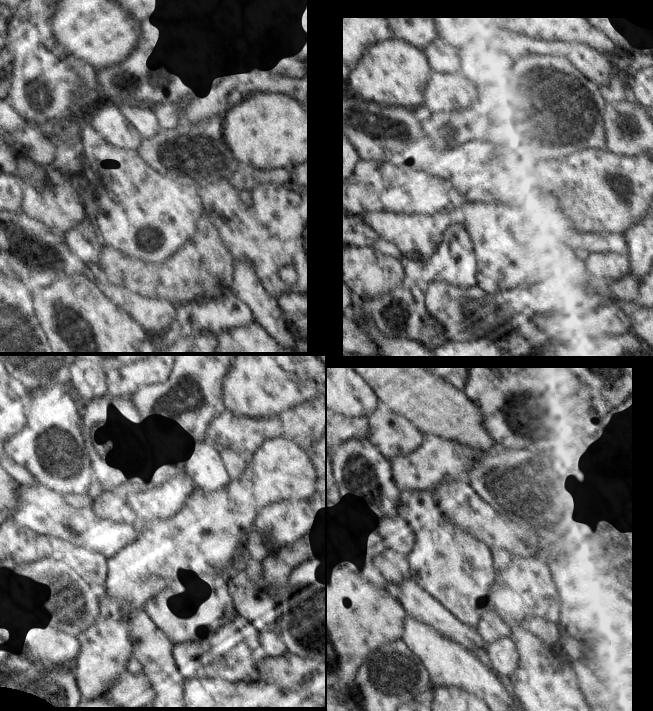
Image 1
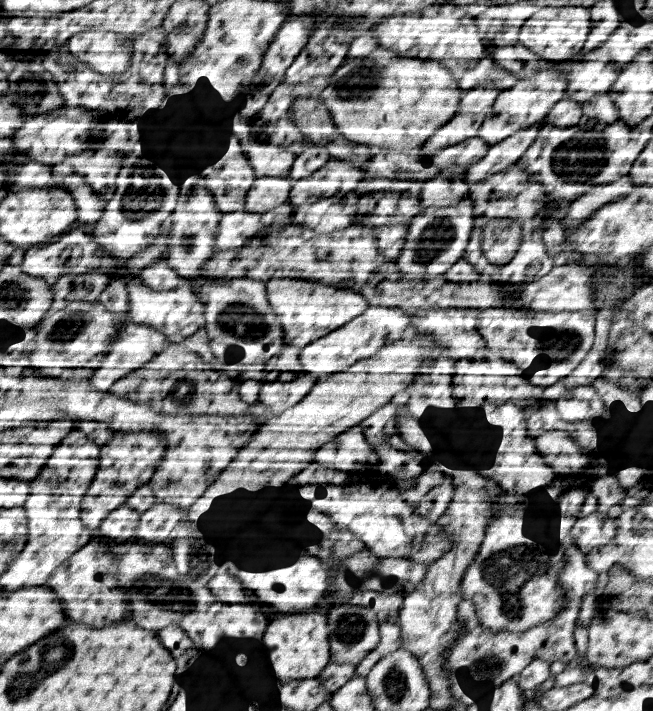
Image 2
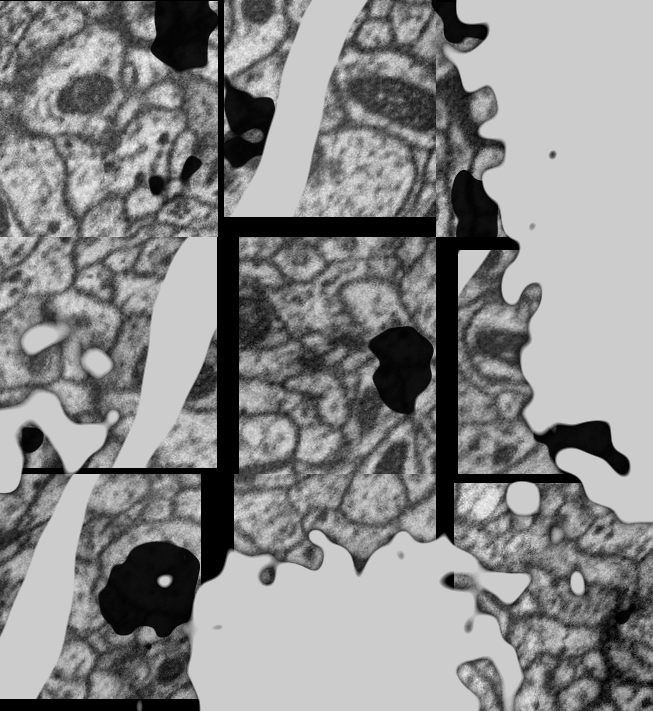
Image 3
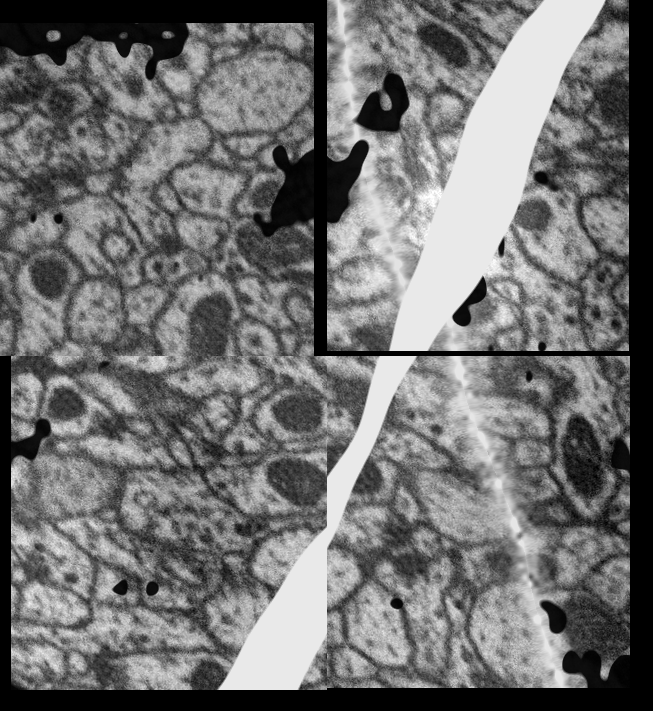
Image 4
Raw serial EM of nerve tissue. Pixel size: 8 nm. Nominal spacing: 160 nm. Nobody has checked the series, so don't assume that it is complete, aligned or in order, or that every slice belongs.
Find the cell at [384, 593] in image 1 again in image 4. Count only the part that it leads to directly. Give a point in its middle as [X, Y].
[263, 91]

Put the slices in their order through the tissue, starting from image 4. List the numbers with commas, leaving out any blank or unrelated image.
4, 3, 2, 1

